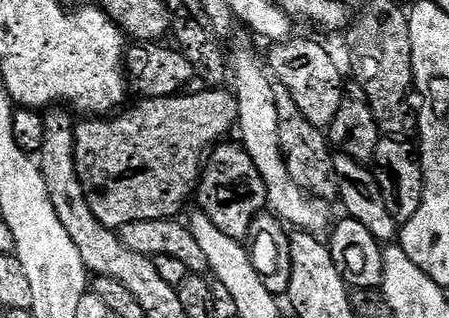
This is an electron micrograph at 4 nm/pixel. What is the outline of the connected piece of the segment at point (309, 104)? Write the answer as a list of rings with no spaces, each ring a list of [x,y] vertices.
[[[296,37],[277,41],[273,45],[276,47],[266,57],[266,65],[274,68],[274,72],[290,92],[294,104],[298,104],[302,116],[310,120],[310,124],[327,128],[346,97],[346,91],[340,87],[340,70],[336,67],[335,60],[328,55],[326,47],[319,46],[308,38]]]

